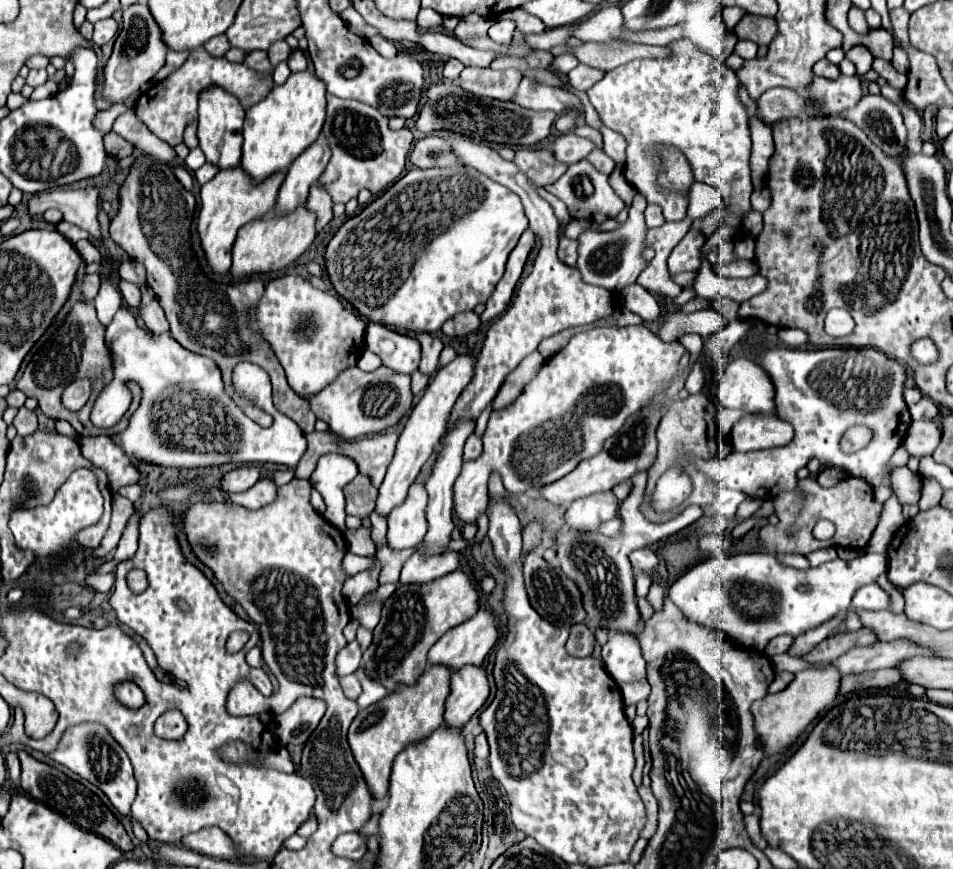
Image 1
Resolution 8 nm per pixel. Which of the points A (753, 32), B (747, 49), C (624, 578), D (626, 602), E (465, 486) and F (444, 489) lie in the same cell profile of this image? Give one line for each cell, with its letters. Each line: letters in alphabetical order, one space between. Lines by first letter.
A
B
C D
E
F

